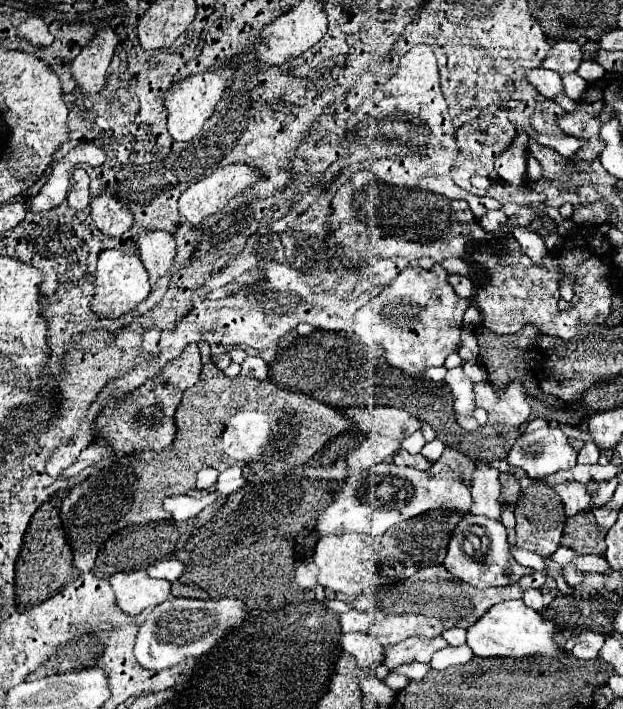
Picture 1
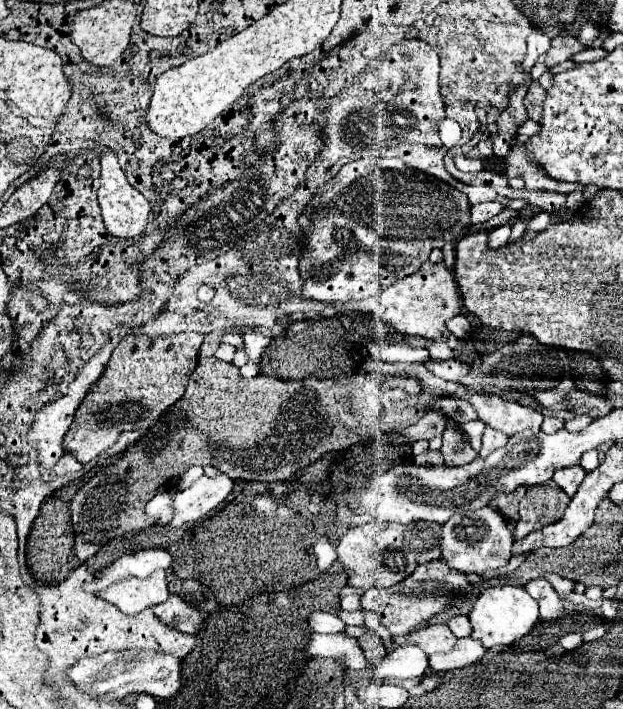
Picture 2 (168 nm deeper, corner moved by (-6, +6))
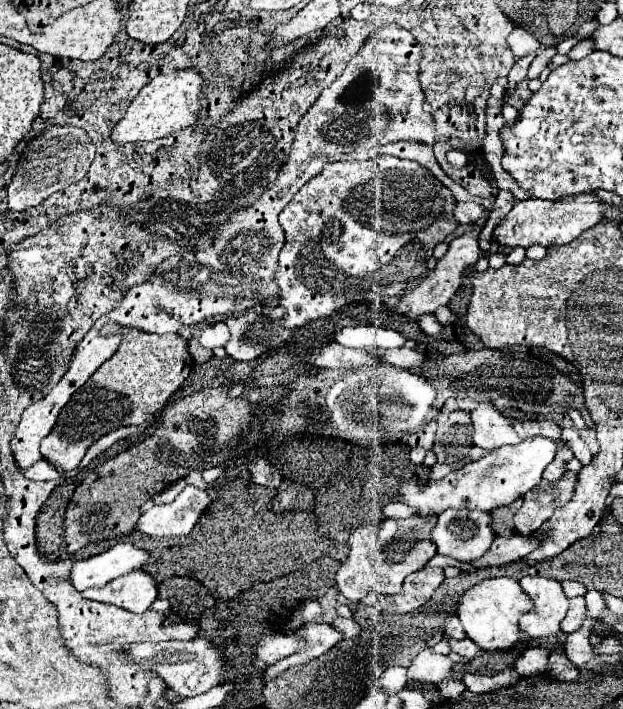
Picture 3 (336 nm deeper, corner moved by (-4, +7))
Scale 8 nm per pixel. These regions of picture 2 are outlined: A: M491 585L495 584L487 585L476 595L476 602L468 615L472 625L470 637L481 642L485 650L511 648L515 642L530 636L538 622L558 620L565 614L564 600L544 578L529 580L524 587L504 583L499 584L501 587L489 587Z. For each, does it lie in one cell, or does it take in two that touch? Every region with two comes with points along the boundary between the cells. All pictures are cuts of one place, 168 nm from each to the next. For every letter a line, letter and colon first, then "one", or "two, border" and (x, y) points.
A: two, border (524, 587), (526, 592), (537, 603), (538, 617), (541, 620)

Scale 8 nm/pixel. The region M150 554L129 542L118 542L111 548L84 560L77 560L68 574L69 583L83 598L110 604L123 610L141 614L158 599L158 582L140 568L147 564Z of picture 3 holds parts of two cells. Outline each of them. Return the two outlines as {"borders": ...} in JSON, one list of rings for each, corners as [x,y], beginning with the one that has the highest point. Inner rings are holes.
{"borders":[[[[118,542],[111,548],[84,560],[77,560],[68,574],[69,583],[80,593],[86,588],[102,587],[111,580],[139,570],[150,554],[129,542]]],[[[144,570],[129,572],[111,580],[102,587],[86,588],[82,592],[85,599],[110,604],[123,610],[141,614],[150,609],[158,599],[158,582]]]]}

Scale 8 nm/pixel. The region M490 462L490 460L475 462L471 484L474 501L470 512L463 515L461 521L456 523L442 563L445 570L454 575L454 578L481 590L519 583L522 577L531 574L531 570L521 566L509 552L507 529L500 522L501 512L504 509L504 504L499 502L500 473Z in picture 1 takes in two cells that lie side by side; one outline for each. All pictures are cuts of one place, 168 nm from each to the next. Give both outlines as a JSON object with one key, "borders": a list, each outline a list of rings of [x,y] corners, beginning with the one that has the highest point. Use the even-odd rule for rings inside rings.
{"borders":[[[[477,460],[472,475],[471,494],[473,503],[470,513],[485,515],[500,521],[504,504],[499,502],[500,484],[498,469],[492,467],[490,460]]],[[[469,512],[456,523],[442,565],[454,578],[477,589],[505,587],[519,583],[522,577],[531,574],[529,568],[515,561],[509,552],[509,546],[507,529],[500,521]]]]}

